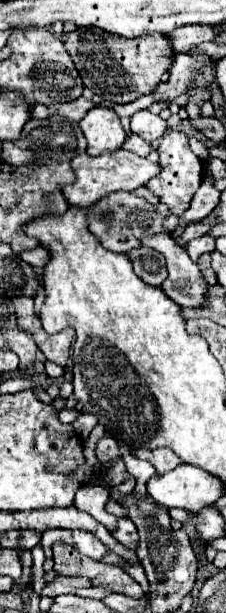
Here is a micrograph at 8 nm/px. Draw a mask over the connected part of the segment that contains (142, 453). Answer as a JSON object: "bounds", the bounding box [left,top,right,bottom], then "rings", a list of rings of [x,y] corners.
{"bounds":[135,448,179,474],"rings":[[[157,448],[157,450],[137,450],[135,452],[137,458],[143,458],[147,462],[151,462],[157,468],[157,474],[163,474],[167,470],[173,470],[175,466],[179,466],[179,458],[175,458],[175,454],[167,448]]]}

